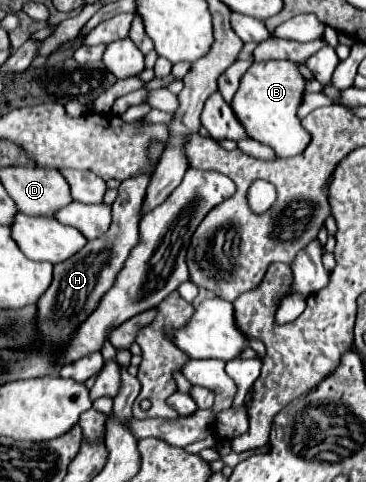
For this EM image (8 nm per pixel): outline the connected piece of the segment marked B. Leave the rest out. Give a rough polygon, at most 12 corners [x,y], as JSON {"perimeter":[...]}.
{"perimeter":[[288,60],[254,62],[232,108],[278,156],[310,142],[298,118],[306,78]]}

